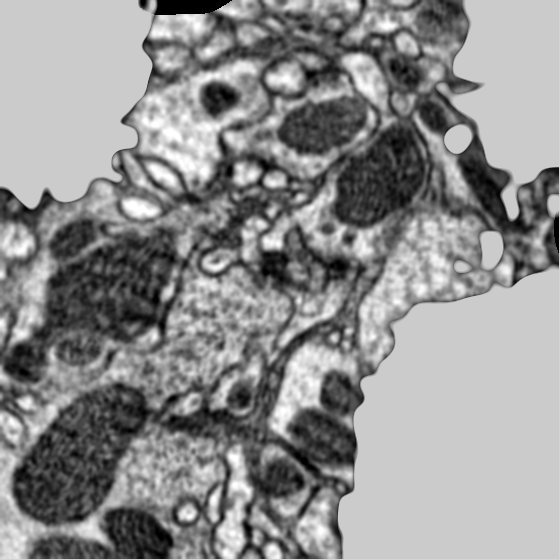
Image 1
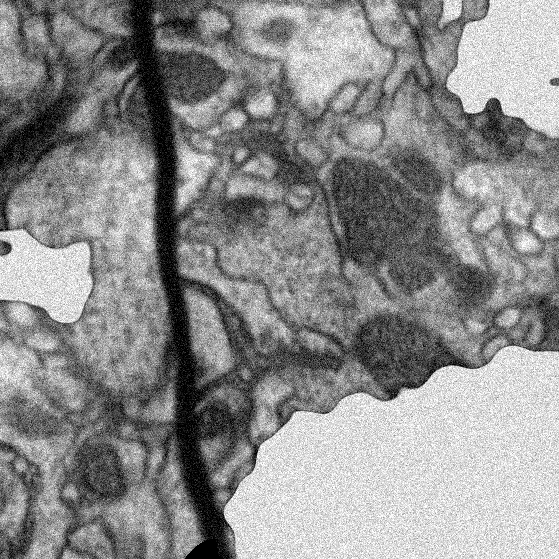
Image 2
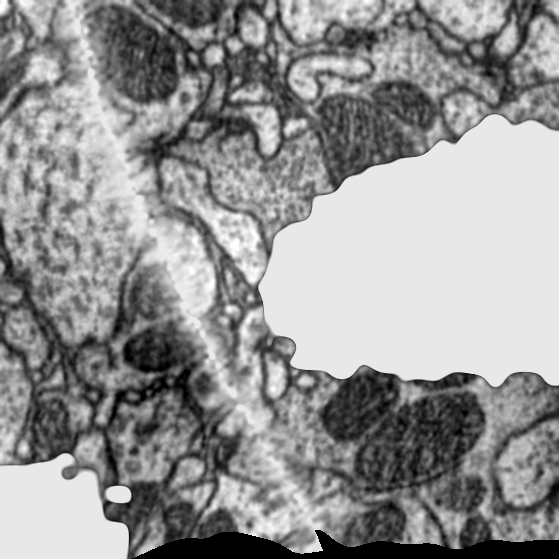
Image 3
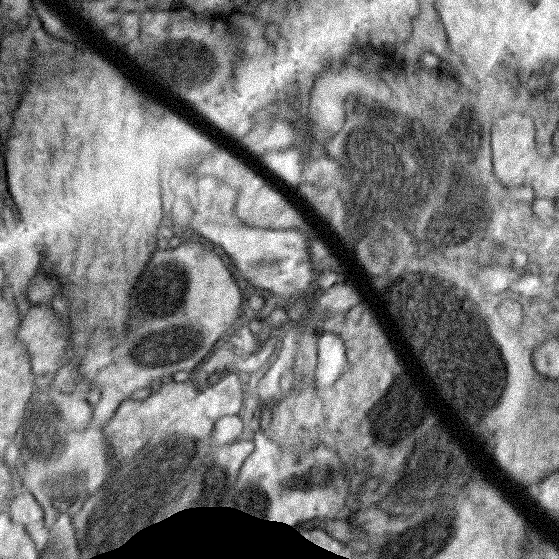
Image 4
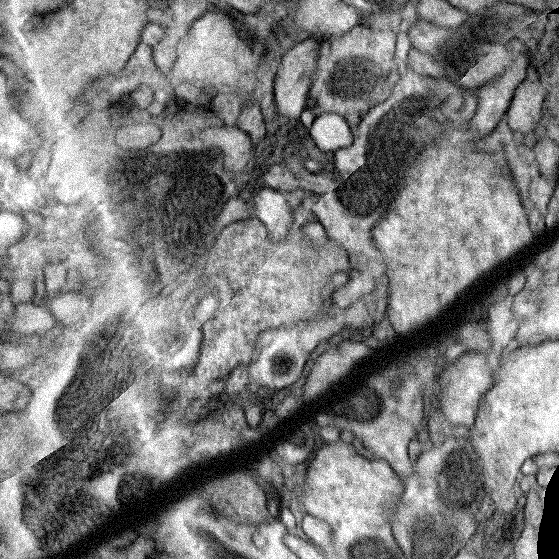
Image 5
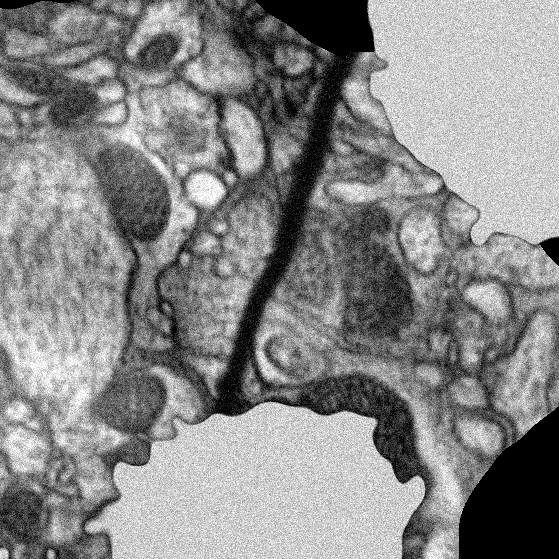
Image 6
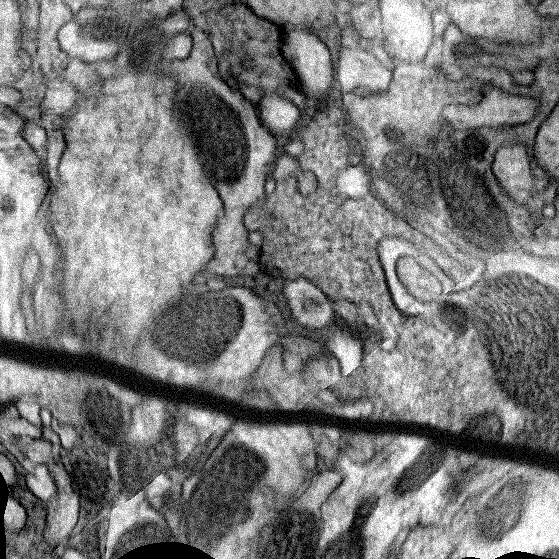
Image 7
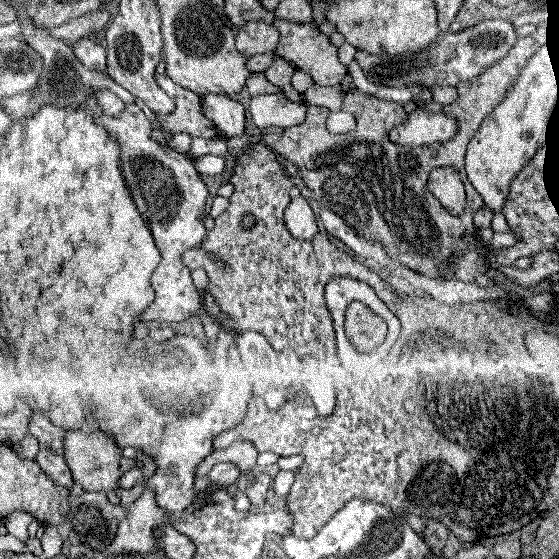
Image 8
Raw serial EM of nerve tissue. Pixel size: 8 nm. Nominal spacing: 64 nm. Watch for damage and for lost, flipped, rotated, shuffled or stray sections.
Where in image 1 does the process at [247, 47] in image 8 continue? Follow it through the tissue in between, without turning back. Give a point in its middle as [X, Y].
[166, 61]

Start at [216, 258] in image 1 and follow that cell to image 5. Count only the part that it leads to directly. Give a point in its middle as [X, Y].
[233, 210]

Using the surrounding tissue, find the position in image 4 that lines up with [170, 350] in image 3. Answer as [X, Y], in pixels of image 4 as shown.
[180, 348]

